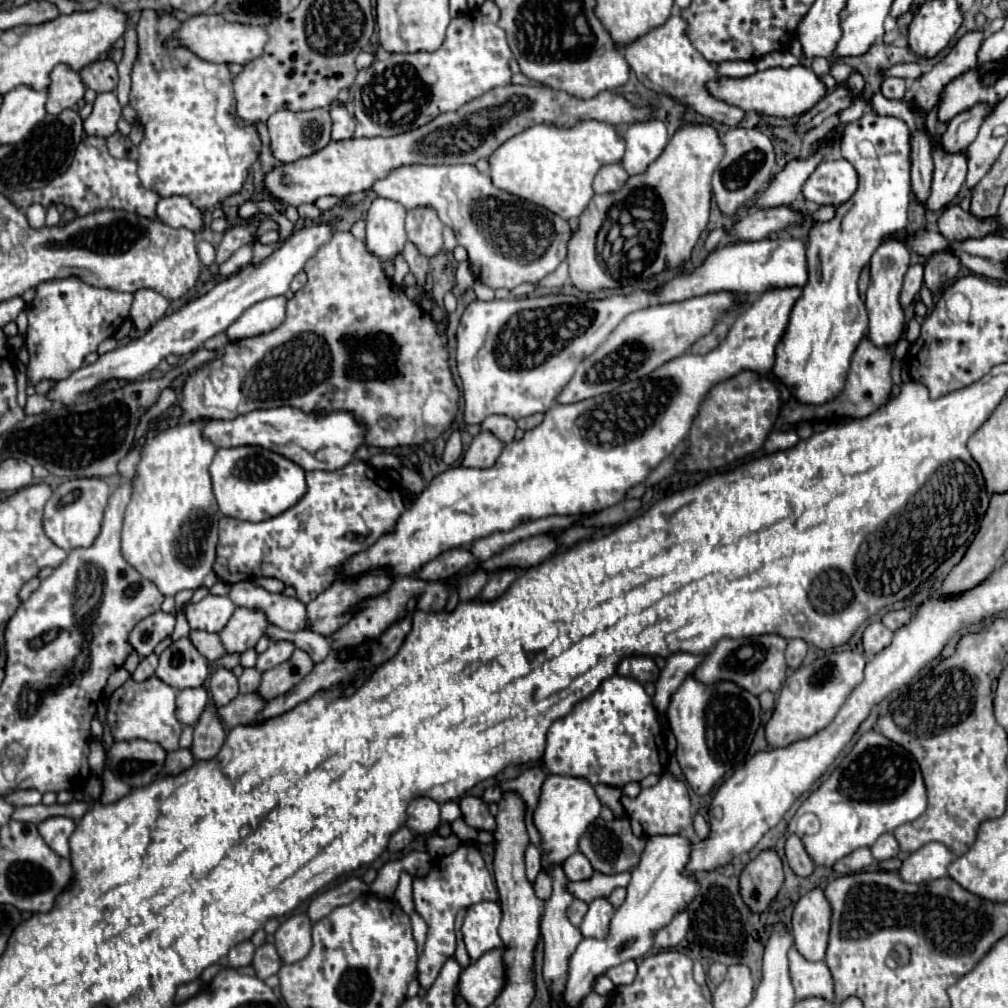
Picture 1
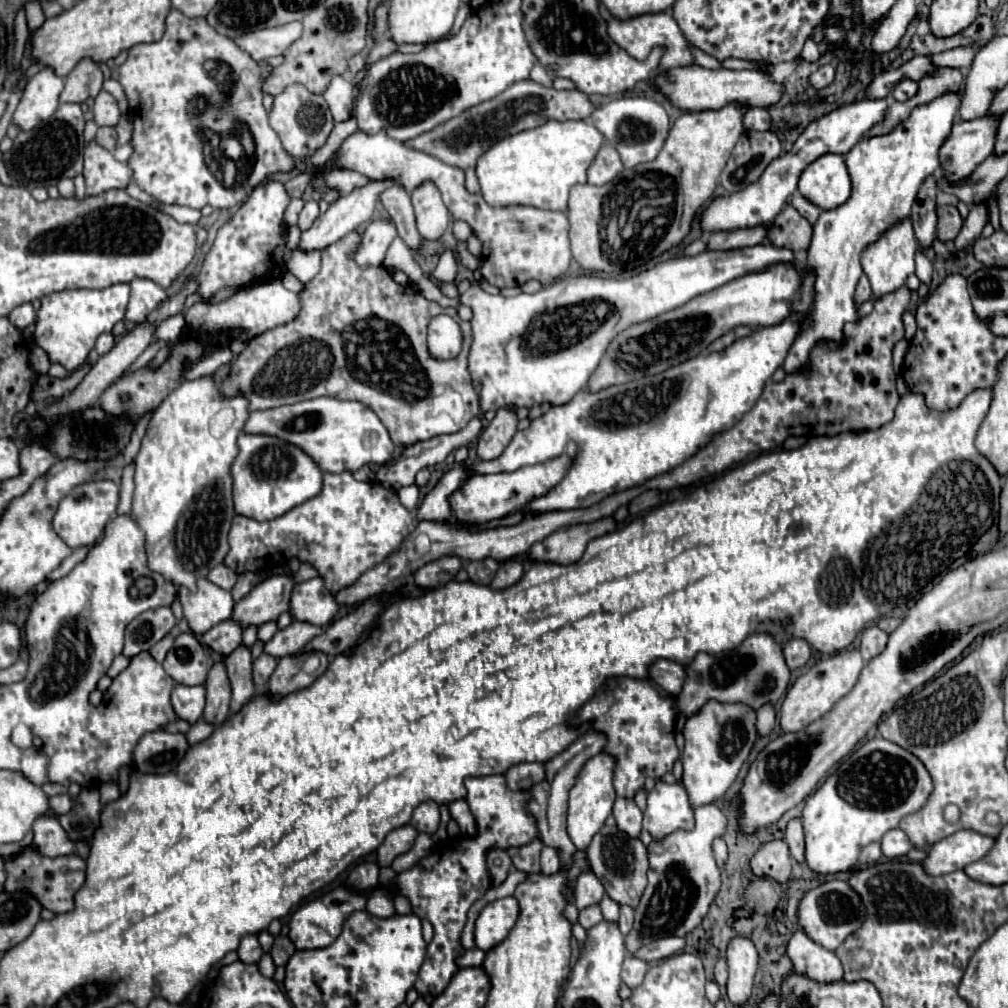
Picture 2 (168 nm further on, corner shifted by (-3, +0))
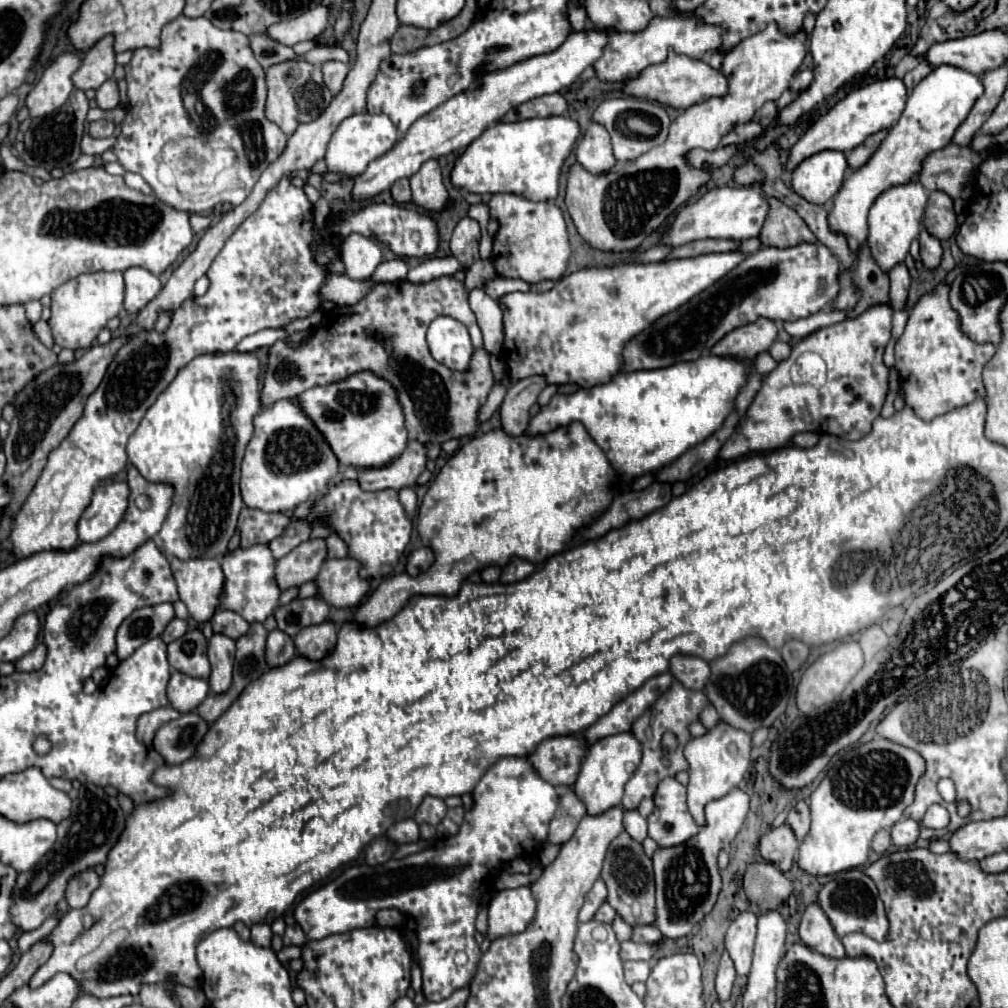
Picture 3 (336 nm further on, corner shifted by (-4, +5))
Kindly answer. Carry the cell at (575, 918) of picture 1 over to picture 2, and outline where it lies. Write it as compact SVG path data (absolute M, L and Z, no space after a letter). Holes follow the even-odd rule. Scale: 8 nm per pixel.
M590 906L590 908L584 908L582 912L580 912L580 918L578 918L578 922L582 924L582 928L592 928L594 924L598 924L602 920L602 912L600 912L600 908L598 906Z

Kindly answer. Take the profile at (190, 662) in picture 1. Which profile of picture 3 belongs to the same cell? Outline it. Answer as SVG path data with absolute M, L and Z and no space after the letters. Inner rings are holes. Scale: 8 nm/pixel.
M199 629L187 631L183 637L175 639L169 649L169 665L185 675L207 679L211 673L207 659L207 639Z

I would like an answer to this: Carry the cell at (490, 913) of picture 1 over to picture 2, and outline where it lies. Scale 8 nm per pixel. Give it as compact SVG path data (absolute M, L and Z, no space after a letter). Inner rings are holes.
M514 896L494 900L482 908L474 926L476 948L488 952L496 944L500 944L518 918L518 902Z

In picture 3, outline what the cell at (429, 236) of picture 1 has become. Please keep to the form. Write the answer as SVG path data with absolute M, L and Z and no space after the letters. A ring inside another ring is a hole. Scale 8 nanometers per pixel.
M429 159L423 167L411 177L413 201L429 211L441 211L447 203L447 191L441 179L441 167L437 159Z

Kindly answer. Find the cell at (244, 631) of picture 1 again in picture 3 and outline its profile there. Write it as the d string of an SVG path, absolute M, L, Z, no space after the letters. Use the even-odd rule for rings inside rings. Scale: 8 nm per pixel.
M307 539L295 551L277 561L277 583L281 589L303 585L317 577L323 561L327 559L325 539Z

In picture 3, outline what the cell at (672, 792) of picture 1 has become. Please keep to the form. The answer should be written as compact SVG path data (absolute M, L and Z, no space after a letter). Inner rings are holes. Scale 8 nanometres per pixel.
M667 777L659 783L655 811L647 821L649 837L659 847L683 845L699 831L691 813L687 813L687 789L675 777Z

